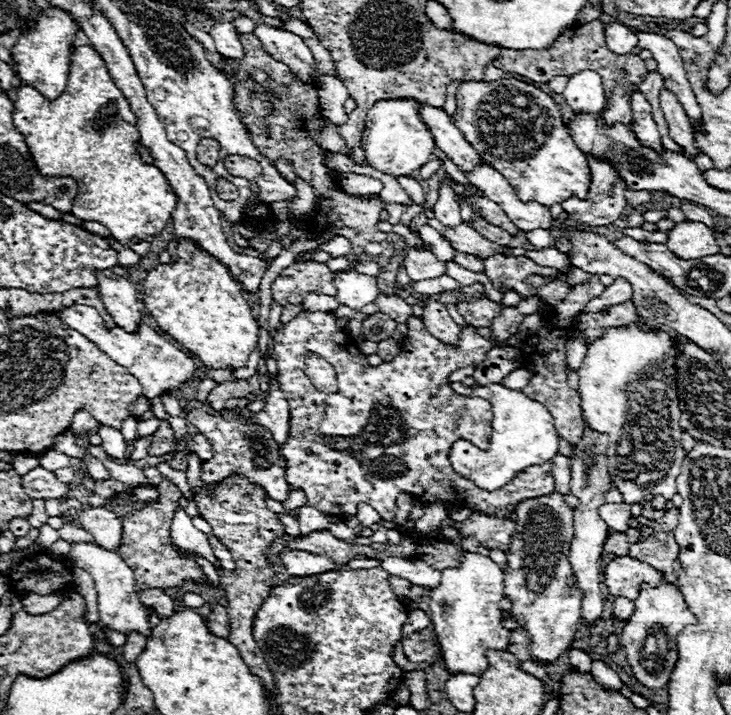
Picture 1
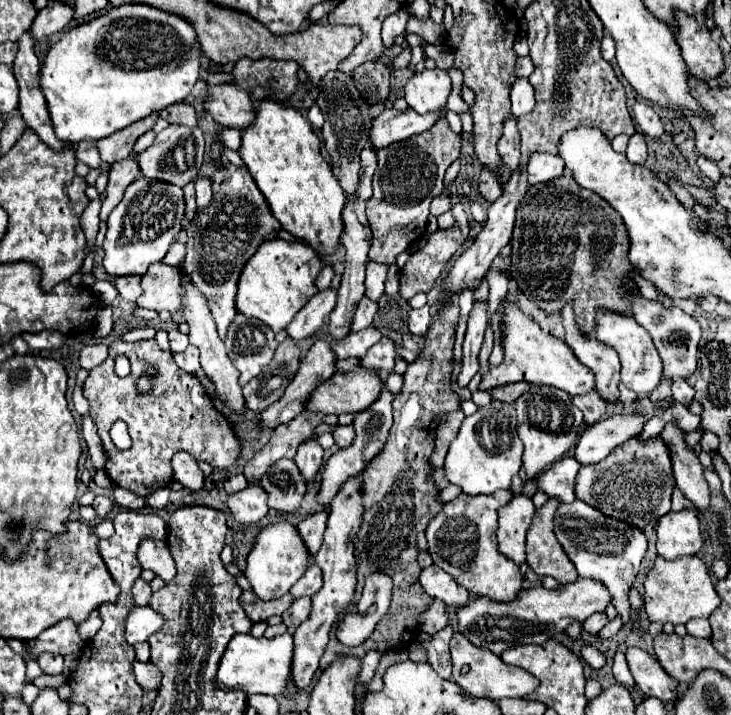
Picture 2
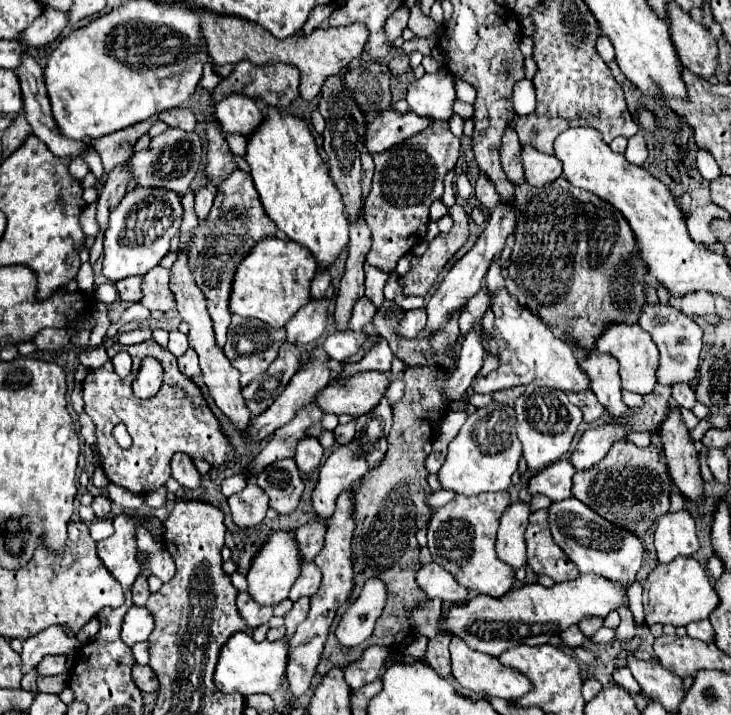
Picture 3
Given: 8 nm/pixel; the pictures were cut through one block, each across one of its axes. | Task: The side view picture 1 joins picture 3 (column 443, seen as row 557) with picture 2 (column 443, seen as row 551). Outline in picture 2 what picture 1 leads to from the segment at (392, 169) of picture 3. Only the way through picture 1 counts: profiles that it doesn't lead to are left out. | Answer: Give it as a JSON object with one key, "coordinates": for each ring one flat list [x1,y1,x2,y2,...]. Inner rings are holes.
{"coordinates":[[440,118,436,126,432,126,428,132,412,136,408,140,400,140,396,144,390,144,388,148,378,150,378,168,374,172,374,196,368,202,366,216,372,230,372,248,368,258,382,264,394,264,396,256,404,252,414,240,418,240,426,232,426,222,430,214,430,202,434,196,438,196,444,188,444,172,446,168,458,158,460,154,460,142,462,136,452,132,446,118]]}

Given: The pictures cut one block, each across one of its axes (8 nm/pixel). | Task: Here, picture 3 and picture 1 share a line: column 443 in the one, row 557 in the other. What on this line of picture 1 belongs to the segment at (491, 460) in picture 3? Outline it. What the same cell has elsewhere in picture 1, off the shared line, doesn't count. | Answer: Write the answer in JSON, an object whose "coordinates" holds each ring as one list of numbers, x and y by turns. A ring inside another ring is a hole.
{"coordinates":[[466,552,464,562,460,568,448,568,442,570,442,582,438,588,428,592,430,596,430,620,432,628,438,636,440,642,440,652,442,652,442,664,450,676,456,676,460,672,464,674,482,674,488,668,484,652,494,648,494,650,506,650,508,648,508,638,510,632,500,624,502,620,502,610,500,610,500,600,504,596,504,572,494,564,490,558]]}

